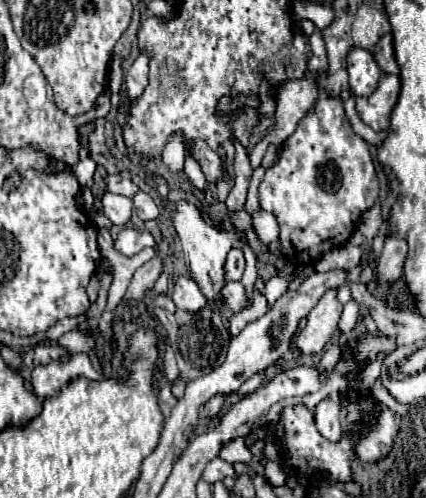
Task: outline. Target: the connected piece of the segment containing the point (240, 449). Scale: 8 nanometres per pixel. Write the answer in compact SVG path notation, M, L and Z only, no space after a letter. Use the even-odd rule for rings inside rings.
M237 437L233 442L223 446L219 457L230 464L251 461L253 455L245 444L245 438Z

